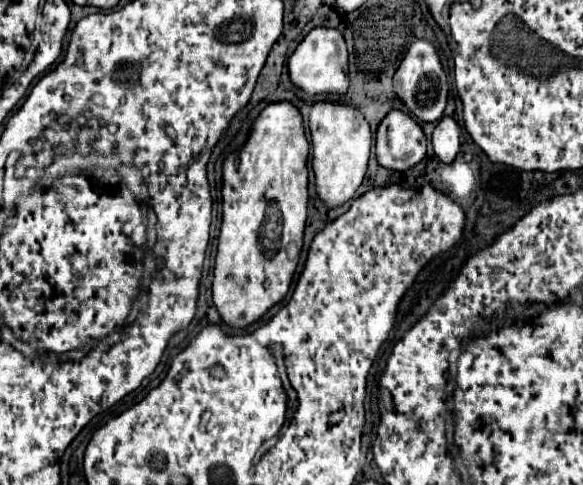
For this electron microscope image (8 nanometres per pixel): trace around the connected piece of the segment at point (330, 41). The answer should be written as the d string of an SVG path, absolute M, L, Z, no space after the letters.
M316 27L312 29L306 39L296 47L296 51L288 59L288 75L294 87L308 93L310 97L316 95L338 95L344 97L348 93L348 51L344 37L338 29Z

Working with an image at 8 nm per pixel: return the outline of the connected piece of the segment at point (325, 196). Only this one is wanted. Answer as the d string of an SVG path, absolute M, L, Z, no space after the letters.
M322 101L316 103L310 111L310 135L312 135L312 169L316 177L318 199L328 209L336 209L346 201L350 201L364 181L372 147L370 125L366 123L364 115L358 109Z

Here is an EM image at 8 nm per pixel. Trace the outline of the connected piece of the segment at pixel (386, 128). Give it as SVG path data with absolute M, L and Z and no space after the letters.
M390 111L376 131L376 159L388 171L408 171L426 155L422 127L402 111Z

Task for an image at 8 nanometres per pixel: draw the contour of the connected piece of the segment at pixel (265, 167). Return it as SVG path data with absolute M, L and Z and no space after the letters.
M272 103L260 113L254 123L252 135L244 149L236 155L228 155L224 161L224 185L222 185L222 229L218 235L216 265L212 297L220 313L220 321L234 327L246 329L248 325L262 319L262 315L278 305L292 283L298 255L302 249L306 209L308 209L308 141L304 137L302 115L292 103Z

